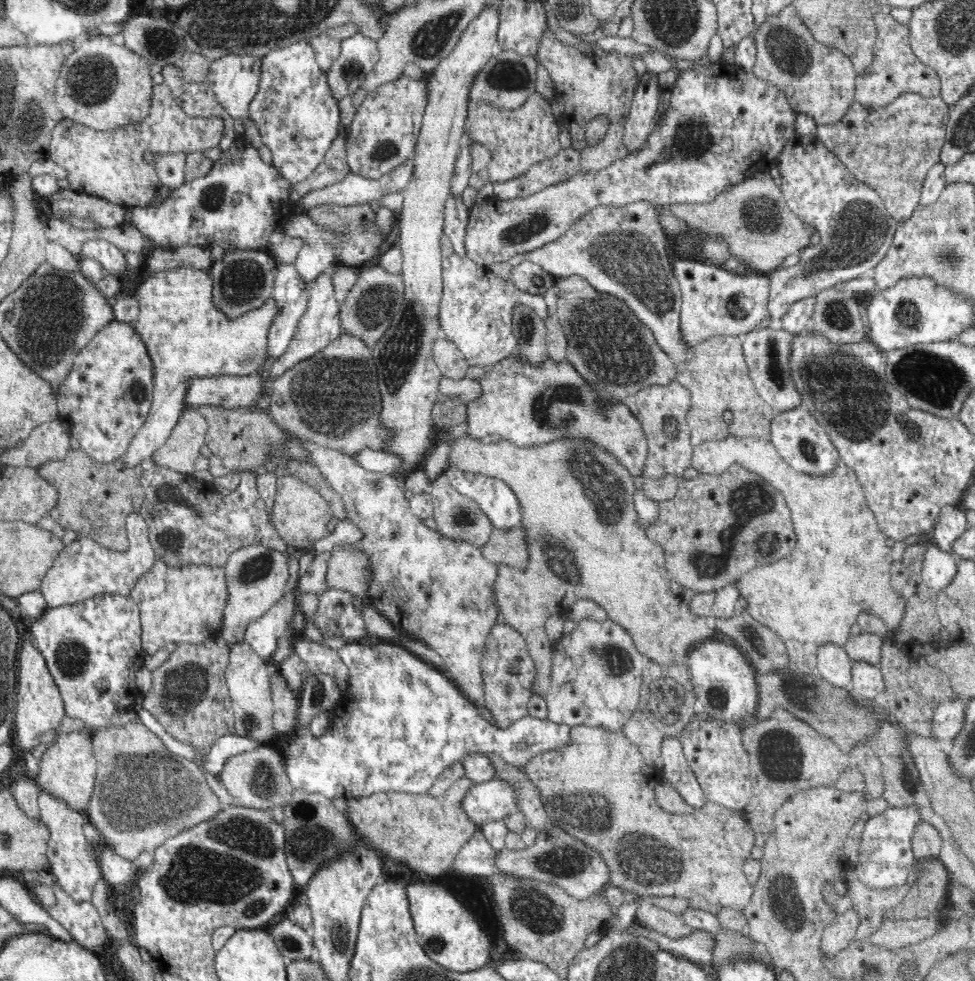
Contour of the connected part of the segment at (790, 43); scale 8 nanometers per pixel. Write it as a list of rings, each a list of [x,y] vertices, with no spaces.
[[[786,6],[778,14],[766,14],[764,22],[753,33],[756,42],[756,62],[752,72],[765,81],[770,81],[786,95],[792,110],[814,117],[817,124],[840,122],[855,100],[856,69],[851,60],[836,47],[826,47],[814,39],[810,29],[802,22],[794,6]]]

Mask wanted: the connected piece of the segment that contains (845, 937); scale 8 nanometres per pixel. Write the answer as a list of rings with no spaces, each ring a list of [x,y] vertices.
[[[850,908],[844,913],[838,913],[834,922],[824,928],[821,935],[821,951],[825,956],[834,956],[840,950],[846,949],[855,938],[860,919],[857,912]]]

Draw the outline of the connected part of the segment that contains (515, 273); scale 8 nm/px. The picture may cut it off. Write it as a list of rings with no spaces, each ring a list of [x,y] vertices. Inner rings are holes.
[[[524,261],[515,266],[512,269],[510,279],[522,292],[538,296],[544,296],[556,280],[540,265],[532,261]]]

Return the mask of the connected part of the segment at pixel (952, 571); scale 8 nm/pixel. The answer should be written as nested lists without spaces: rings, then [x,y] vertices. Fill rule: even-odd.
[[[938,545],[925,549],[920,575],[933,596],[935,592],[941,591],[952,582],[957,571],[958,558],[954,552],[940,550]]]

